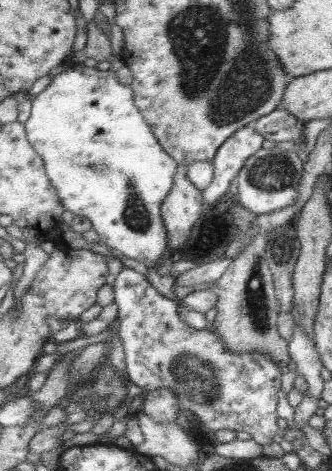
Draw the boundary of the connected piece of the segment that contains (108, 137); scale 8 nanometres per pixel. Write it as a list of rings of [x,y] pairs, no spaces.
[[[82,62],[70,63],[66,69],[57,74],[51,84],[41,93],[37,94],[32,101],[30,117],[24,123],[26,136],[31,147],[41,156],[49,180],[57,191],[62,205],[66,211],[73,212],[75,216],[83,216],[91,220],[92,230],[99,236],[99,242],[109,248],[120,251],[124,257],[138,260],[144,263],[147,268],[157,268],[163,257],[170,254],[168,248],[168,232],[165,223],[162,221],[161,209],[163,200],[169,194],[173,186],[173,179],[179,171],[179,164],[161,147],[158,139],[153,135],[152,129],[145,123],[141,112],[133,100],[131,86],[124,86],[113,70],[102,71],[96,66],[86,67]]]

